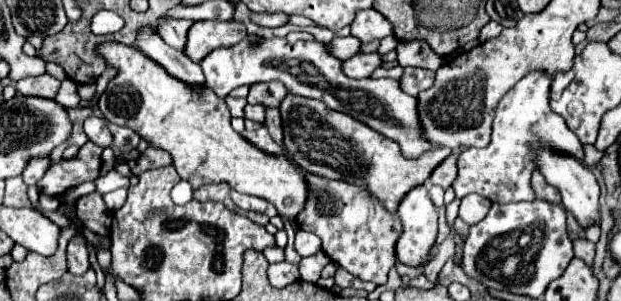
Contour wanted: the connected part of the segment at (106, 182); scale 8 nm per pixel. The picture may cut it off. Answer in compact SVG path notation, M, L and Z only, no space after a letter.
M116 170L108 172L106 176L96 178L94 182L96 182L96 190L102 195L106 194L106 192L112 192L112 190L116 190L116 188L128 188L130 186L129 178L122 174L118 174Z

